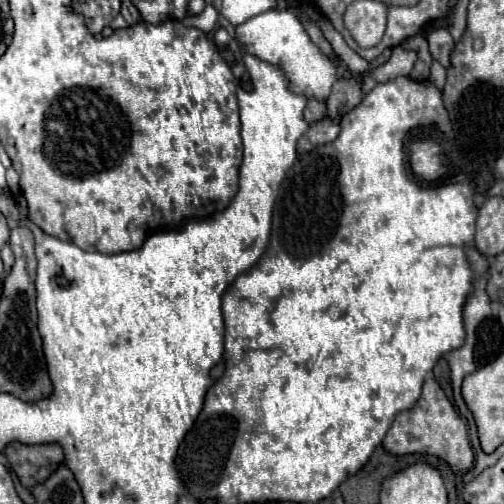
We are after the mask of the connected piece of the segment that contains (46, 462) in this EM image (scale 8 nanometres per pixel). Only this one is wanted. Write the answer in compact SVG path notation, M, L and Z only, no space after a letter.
M8 443L4 455L26 489L32 489L34 485L48 479L64 463L64 449L58 443L50 445Z

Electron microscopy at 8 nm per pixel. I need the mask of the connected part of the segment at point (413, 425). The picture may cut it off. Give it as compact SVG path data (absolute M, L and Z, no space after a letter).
M426 377L422 395L416 401L416 405L408 411L402 411L396 415L382 445L392 455L418 453L418 455L438 457L438 459L446 461L454 473L466 473L474 465L474 453L472 453L472 447L468 441L466 423L458 417L458 413L454 411L452 403L446 399L444 391L440 389L440 385L436 383L434 377Z

